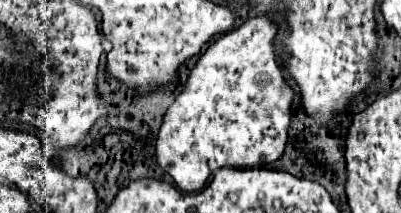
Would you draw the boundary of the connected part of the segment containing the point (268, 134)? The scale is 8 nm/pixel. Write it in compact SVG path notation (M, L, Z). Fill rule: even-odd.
M256 16L246 20L240 28L226 32L224 36L214 40L192 68L182 94L178 94L172 106L166 110L156 138L156 158L158 164L174 178L180 190L202 190L218 168L252 168L270 164L282 156L288 140L292 90L286 84L276 60L276 32L278 26L270 18Z

